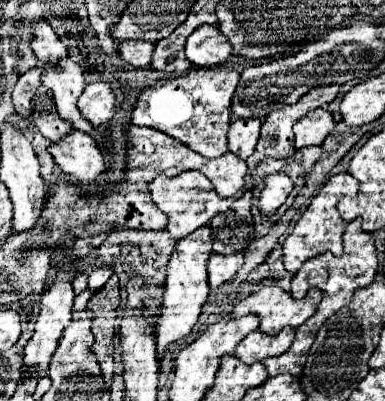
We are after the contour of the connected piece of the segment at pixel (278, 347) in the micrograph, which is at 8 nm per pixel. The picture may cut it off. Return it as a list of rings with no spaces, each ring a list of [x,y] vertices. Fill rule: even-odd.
[[[284,328],[280,334],[276,336],[268,336],[260,330],[250,332],[234,350],[234,354],[244,362],[244,364],[254,364],[260,362],[268,356],[278,356],[282,352],[286,352],[294,342],[294,330],[292,328]]]

